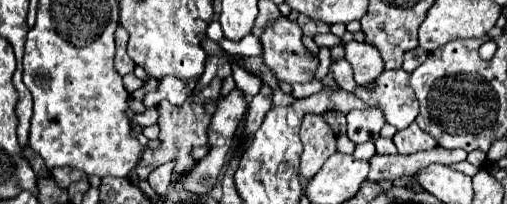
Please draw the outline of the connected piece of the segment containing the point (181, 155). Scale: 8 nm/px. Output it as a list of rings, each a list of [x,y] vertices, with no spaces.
[[[211,80],[209,86],[205,86],[203,90],[195,92],[185,104],[181,106],[173,106],[169,104],[167,100],[161,100],[159,106],[157,106],[157,112],[159,112],[159,140],[161,140],[161,146],[159,148],[145,148],[143,154],[141,154],[141,160],[137,162],[135,166],[135,174],[143,180],[147,180],[147,176],[161,164],[169,162],[169,160],[175,160],[175,168],[173,168],[173,176],[171,176],[171,184],[175,184],[177,180],[181,180],[181,176],[185,176],[187,172],[193,170],[195,166],[195,158],[191,156],[193,148],[197,146],[205,146],[207,144],[207,130],[209,130],[209,122],[211,122],[211,116],[205,112],[205,104],[207,102],[215,102],[221,94],[221,86],[223,82],[221,80]]]

